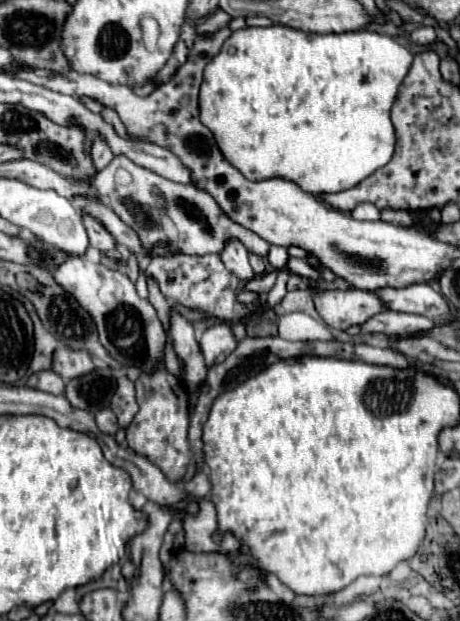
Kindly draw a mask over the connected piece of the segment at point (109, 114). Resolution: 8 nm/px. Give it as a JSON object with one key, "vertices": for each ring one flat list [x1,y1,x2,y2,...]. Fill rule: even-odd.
{"vertices":[[104,107,102,109,102,117,104,117,104,121,108,121,114,129,116,129,116,133,120,135,120,137,128,137,128,131,124,129,124,125,122,125,122,122,120,121,120,117,118,117,118,113,114,111,114,109,108,109,108,107]]}

